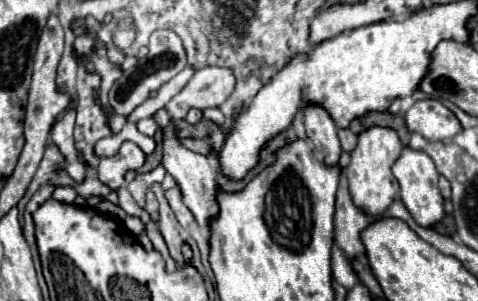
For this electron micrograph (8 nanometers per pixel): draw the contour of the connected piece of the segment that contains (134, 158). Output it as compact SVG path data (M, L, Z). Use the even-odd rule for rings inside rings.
M123 142L119 152L113 158L103 158L97 166L97 176L111 190L117 190L125 182L125 174L129 170L141 168L145 162L143 150L133 142Z

